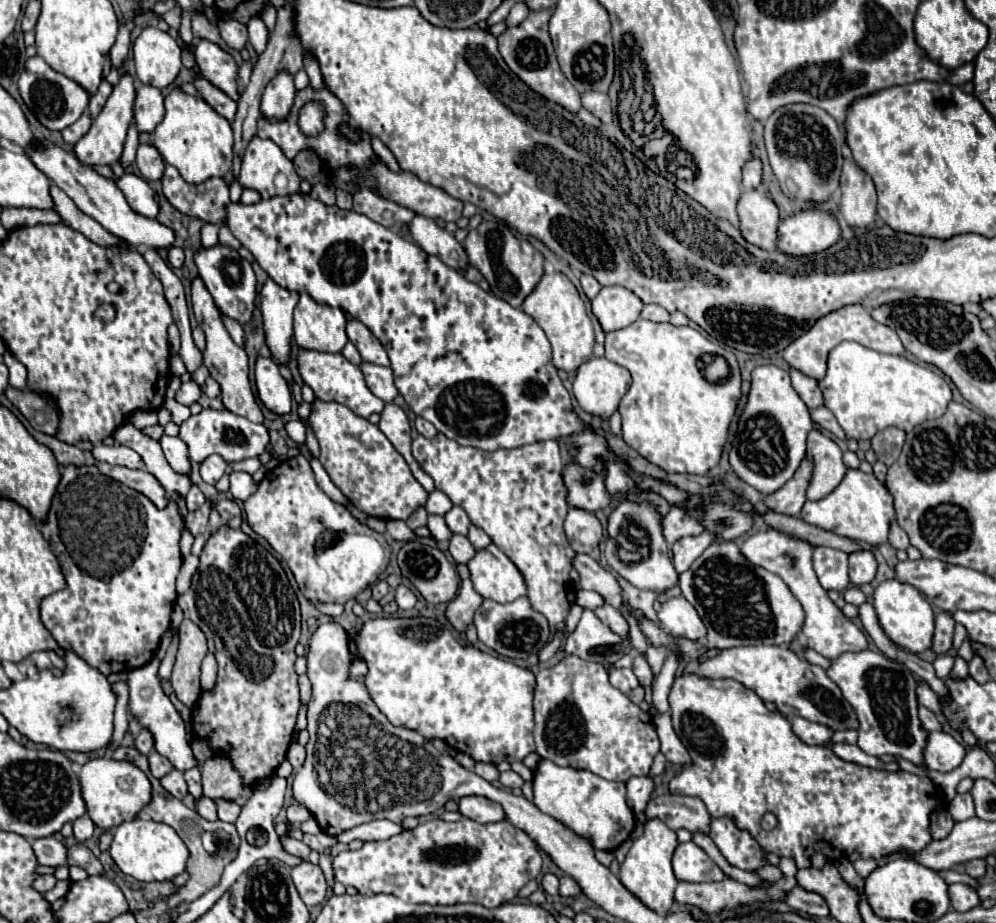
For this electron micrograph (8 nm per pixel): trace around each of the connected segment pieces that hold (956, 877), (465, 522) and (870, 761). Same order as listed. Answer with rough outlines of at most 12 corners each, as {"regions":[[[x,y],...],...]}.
{"regions":[[[939,872],[949,884],[965,882],[977,888],[977,880],[961,872]],[[459,506],[445,514],[453,534],[467,534],[469,516]],[[835,744],[833,752],[845,762],[889,772],[901,770],[897,762],[885,764],[853,744]]]}

